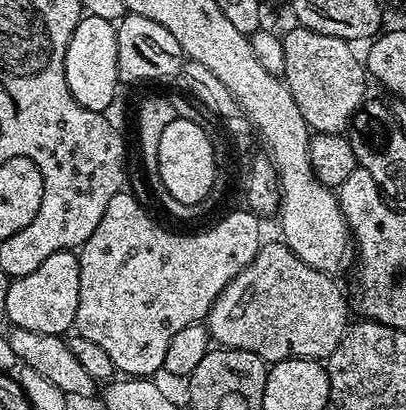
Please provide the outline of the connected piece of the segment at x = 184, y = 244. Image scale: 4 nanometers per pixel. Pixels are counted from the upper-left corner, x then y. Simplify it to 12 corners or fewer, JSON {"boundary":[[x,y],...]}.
{"boundary":[[124,189],[78,248],[74,330],[163,371],[259,251],[260,216],[166,231]]}

